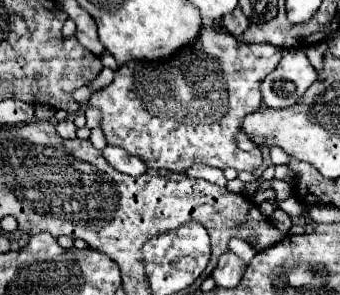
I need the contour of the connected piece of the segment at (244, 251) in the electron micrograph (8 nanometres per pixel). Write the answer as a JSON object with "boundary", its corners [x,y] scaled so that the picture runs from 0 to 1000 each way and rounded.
{"boundary":[[[691,810],[691,817],[679,817],[674,844],[679,844],[679,858],[691,858],[721,898],[732,898],[732,885],[750,871],[750,851],[738,844],[738,831],[732,831],[726,817],[703,817],[703,810]]]}

